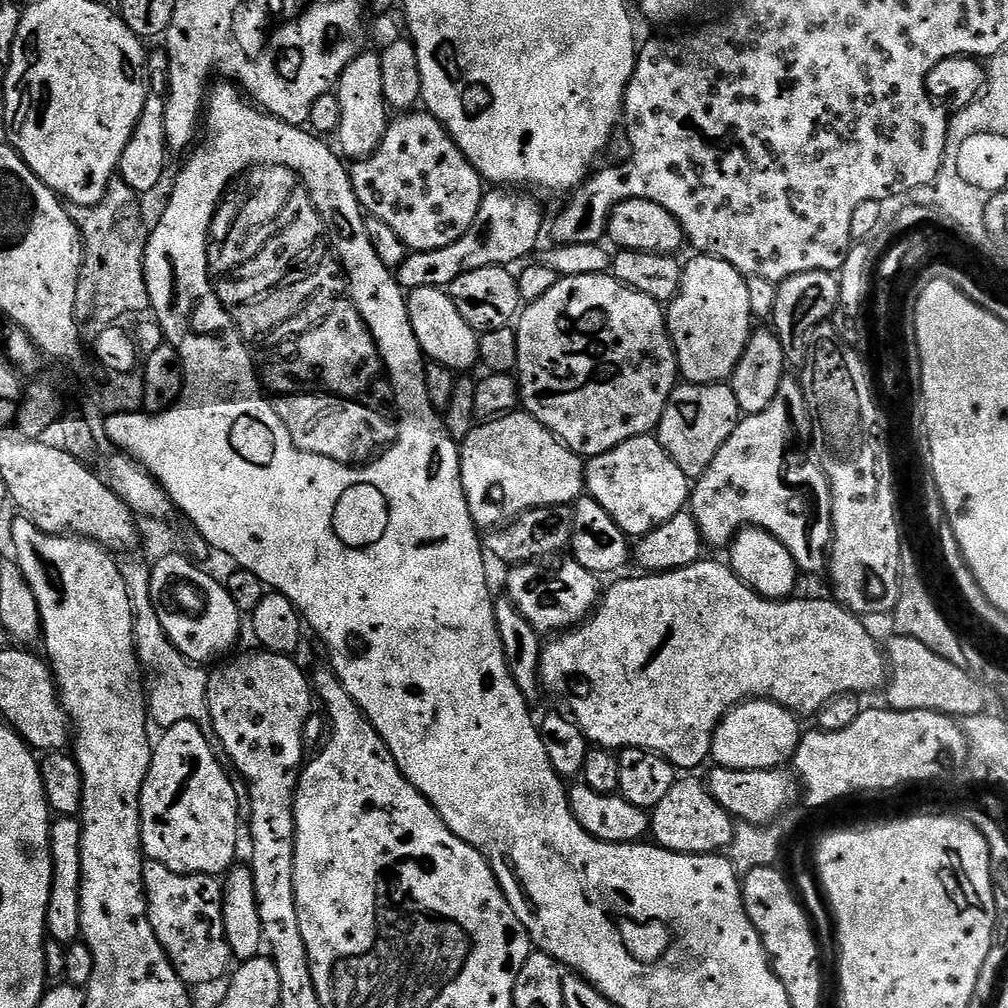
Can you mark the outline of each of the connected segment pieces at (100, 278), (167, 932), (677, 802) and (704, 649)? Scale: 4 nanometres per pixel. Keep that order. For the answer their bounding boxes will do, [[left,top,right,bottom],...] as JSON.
[[72,174,151,324],[144,860,234,986],[650,779,734,856],[540,558,886,768]]

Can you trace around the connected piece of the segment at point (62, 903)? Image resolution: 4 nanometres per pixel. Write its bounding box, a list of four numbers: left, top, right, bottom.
[46,816,82,946]

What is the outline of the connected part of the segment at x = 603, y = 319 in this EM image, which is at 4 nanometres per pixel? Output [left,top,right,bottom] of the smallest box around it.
[514,274,678,458]

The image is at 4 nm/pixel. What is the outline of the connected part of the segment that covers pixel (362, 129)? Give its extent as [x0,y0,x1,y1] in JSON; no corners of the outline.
[334,50,390,161]

